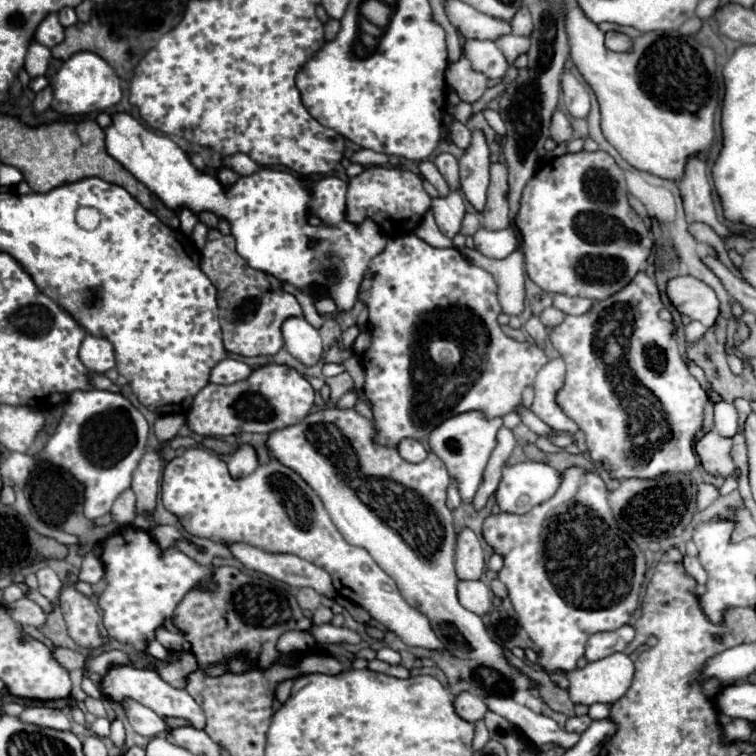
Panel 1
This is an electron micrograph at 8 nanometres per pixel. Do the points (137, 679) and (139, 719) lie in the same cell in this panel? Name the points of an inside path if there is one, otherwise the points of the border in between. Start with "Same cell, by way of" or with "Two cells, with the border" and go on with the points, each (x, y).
Two cells, with the border (123, 706), (127, 700), (134, 700), (146, 707), (152, 708), (160, 717), (164, 718)

